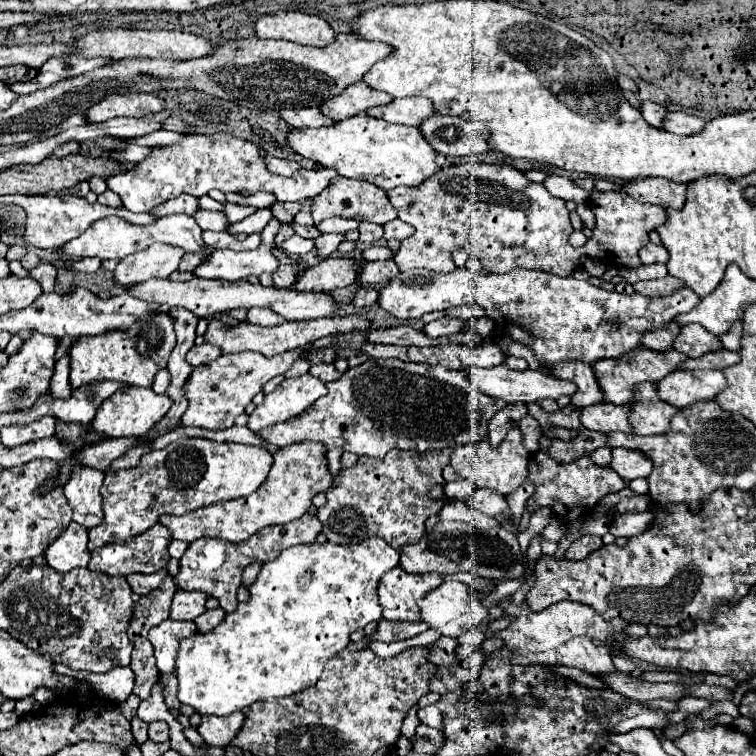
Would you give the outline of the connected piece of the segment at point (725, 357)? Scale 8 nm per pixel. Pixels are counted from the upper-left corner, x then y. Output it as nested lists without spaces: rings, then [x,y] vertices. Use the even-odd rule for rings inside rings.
[[[713,351],[697,359],[687,359],[681,363],[681,369],[725,369],[739,361],[739,355],[733,351]]]

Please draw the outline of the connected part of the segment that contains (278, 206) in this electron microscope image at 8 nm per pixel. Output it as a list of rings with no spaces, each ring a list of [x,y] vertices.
[[[275,201],[271,205],[271,213],[275,219],[279,219],[281,223],[292,222],[294,216],[301,211],[301,203],[279,203]]]

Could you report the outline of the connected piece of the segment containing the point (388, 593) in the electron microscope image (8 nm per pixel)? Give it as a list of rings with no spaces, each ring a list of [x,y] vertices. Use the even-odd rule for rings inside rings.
[[[401,567],[387,571],[377,587],[383,617],[389,621],[419,621],[417,601],[441,583],[441,575],[411,575]]]

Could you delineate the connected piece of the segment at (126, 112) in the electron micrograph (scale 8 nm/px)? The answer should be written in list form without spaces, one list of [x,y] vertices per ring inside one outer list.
[[[153,93],[107,95],[85,111],[85,121],[99,123],[113,117],[143,117],[147,113],[157,113],[165,107],[167,107],[165,101]]]

